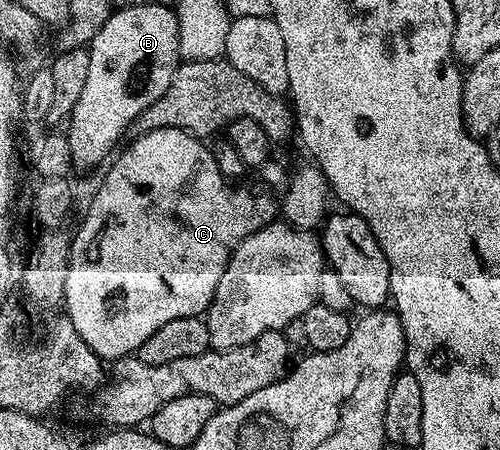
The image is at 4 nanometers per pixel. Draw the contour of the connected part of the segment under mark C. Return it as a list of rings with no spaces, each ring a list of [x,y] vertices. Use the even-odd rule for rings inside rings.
[[[162,127],[161,129],[151,129],[149,133],[141,133],[131,138],[133,141],[128,146],[125,144],[119,150],[120,158],[116,162],[113,160],[107,166],[108,174],[104,177],[104,182],[96,189],[96,194],[92,197],[92,202],[88,205],[88,210],[84,213],[84,218],[80,221],[80,226],[76,229],[76,237],[71,238],[72,250],[68,256],[68,270],[66,271],[66,291],[64,292],[63,308],[78,335],[82,335],[84,345],[90,347],[105,362],[115,363],[121,357],[135,354],[158,331],[158,327],[163,327],[166,323],[171,323],[173,319],[183,317],[199,317],[207,310],[208,304],[212,301],[214,291],[218,287],[218,279],[222,279],[222,271],[226,271],[226,263],[232,257],[232,252],[237,245],[242,244],[246,238],[254,231],[258,231],[262,226],[269,224],[274,215],[277,216],[281,208],[282,195],[289,186],[289,174],[284,174],[284,169],[275,163],[263,166],[264,181],[272,189],[224,189],[226,178],[218,167],[218,163],[212,157],[211,148],[201,138],[192,136],[185,129],[175,129],[174,127]]]

